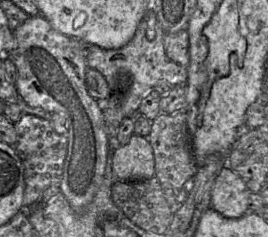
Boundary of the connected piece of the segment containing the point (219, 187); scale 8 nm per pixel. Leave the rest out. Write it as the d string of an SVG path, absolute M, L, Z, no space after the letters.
M225 165L211 191L211 208L224 217L239 218L247 213L249 195L243 179Z

